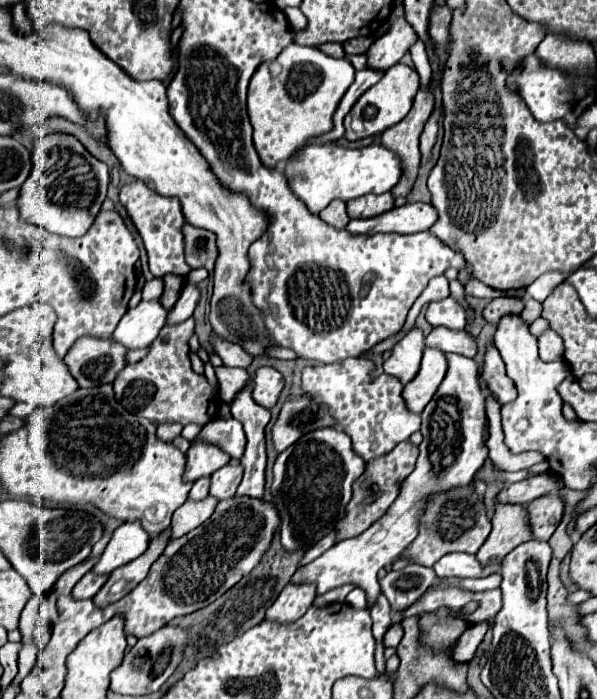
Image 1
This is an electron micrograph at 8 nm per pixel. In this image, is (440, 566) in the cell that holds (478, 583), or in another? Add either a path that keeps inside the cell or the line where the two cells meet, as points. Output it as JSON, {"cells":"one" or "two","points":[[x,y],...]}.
{"cells":"two","points":[[445,581],[451,577],[458,577],[461,579],[485,578],[486,576],[491,576],[492,574],[499,572]]}

